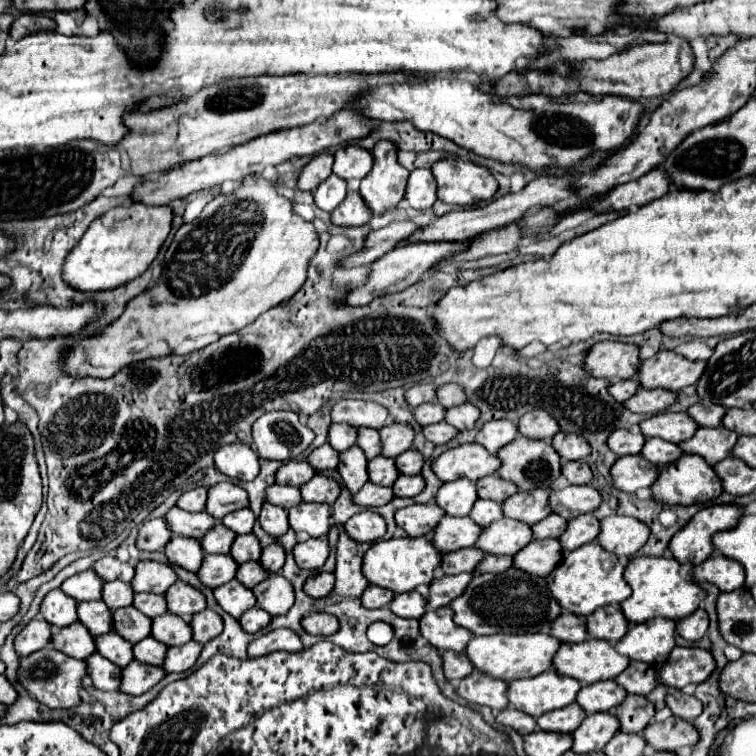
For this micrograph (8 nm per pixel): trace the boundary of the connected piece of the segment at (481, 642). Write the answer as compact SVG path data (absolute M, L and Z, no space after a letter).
M541 632L539 634L511 634L511 636L473 636L465 648L465 654L471 660L471 664L483 674L489 674L491 678L497 678L503 682L511 682L517 678L539 676L541 672L549 670L551 656L555 656L559 646L561 646L559 640Z

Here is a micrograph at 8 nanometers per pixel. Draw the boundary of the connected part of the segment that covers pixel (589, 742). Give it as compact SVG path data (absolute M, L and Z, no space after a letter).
M599 712L599 714L589 714L579 728L573 732L573 746L571 750L575 754L587 754L587 752L597 752L603 750L603 746L615 736L619 730L619 722L615 720L615 714Z

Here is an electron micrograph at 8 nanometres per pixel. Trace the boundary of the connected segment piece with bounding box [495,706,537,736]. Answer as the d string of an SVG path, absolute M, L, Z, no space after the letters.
M507 706L505 710L501 710L499 714L497 714L497 724L503 724L503 726L511 726L513 730L517 730L521 736L527 736L527 734L531 734L533 730L535 730L535 718L533 716L525 716L523 712L519 712L519 710L515 710L515 708L511 708L511 706Z

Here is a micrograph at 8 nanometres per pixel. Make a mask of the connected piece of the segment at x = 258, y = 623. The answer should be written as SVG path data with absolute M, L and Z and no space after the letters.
M257 606L249 608L239 618L239 626L249 634L255 634L255 632L263 630L265 626L269 626L269 622L271 622L271 616L267 612L263 612L261 608L257 608Z

